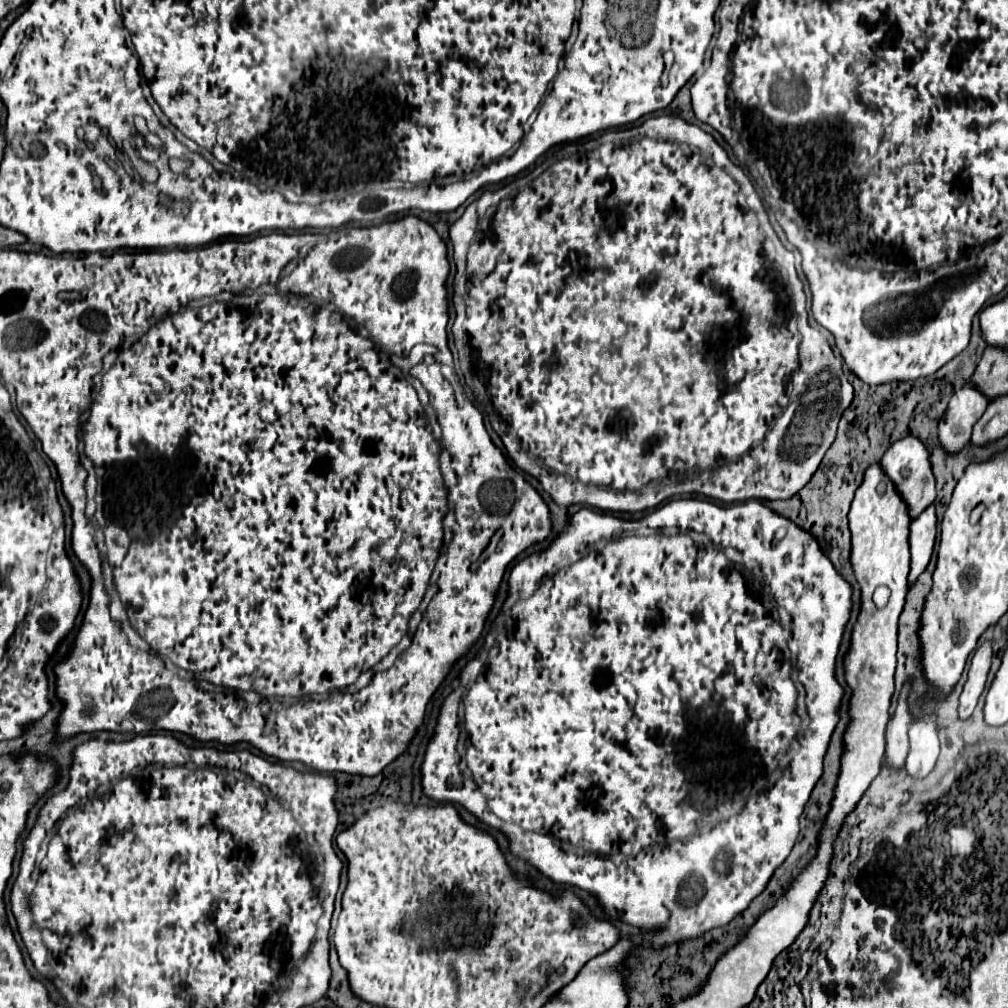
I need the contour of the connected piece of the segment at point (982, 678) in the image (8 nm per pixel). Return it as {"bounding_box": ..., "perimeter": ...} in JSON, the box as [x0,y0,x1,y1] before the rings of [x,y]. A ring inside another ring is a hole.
{"bounding_box":[959,641,993,719],"perimeter":[[[985,641],[973,655],[971,659],[971,667],[969,667],[969,677],[967,683],[963,687],[963,693],[959,697],[959,717],[967,719],[971,717],[973,709],[977,707],[977,701],[985,689],[987,683],[987,675],[991,669],[991,661],[993,661],[993,649],[991,649],[991,641]]]}

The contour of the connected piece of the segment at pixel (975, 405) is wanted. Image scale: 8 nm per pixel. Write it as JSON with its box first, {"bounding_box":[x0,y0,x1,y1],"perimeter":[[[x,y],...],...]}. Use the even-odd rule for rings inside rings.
{"bounding_box":[939,381,989,453],"perimeter":[[[973,381],[965,383],[959,391],[953,393],[949,407],[939,423],[941,445],[949,453],[961,451],[961,447],[971,439],[973,425],[985,413],[989,399],[975,387]]]}

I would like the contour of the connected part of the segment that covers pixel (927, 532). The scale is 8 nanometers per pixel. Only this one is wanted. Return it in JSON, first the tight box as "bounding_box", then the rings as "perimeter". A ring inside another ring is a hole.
{"bounding_box":[909,505,937,585],"perimeter":[[[929,505],[919,517],[911,523],[911,573],[909,573],[909,585],[925,571],[937,537],[937,511],[935,505]]]}

